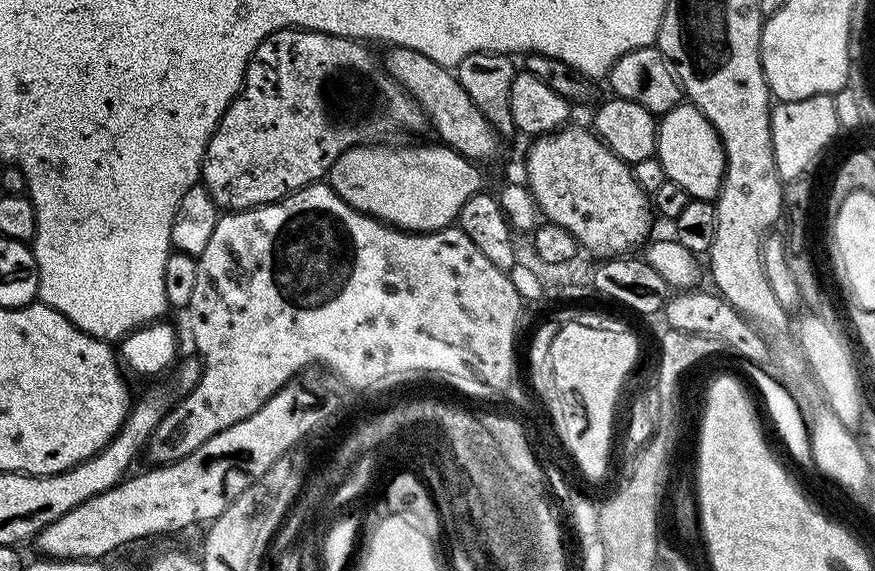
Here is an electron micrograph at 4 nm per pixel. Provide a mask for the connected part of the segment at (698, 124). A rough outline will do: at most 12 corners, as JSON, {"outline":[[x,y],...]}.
{"outline":[[691,102],[659,117],[669,180],[715,201],[724,147]]}

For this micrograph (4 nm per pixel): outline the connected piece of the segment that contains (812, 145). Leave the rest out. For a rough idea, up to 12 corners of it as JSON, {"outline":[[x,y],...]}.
{"outline":[[831,95],[772,109],[774,162],[785,182],[841,127]]}

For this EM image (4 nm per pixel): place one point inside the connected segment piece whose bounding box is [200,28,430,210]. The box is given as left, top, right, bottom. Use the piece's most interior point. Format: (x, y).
(308, 97)

